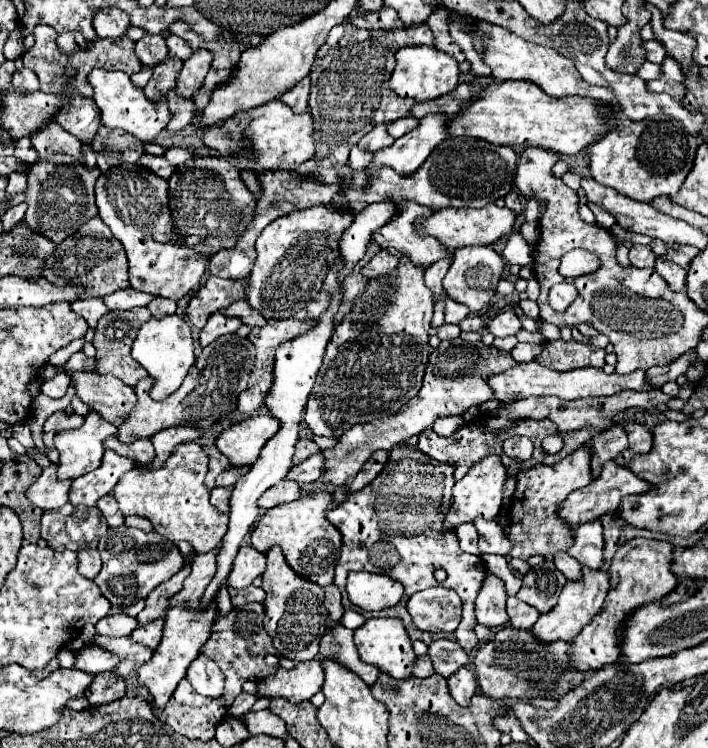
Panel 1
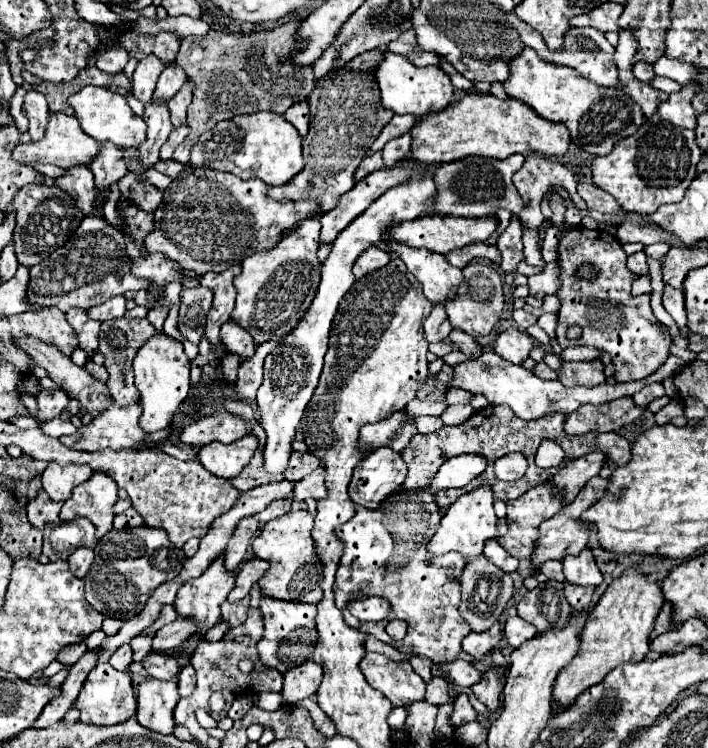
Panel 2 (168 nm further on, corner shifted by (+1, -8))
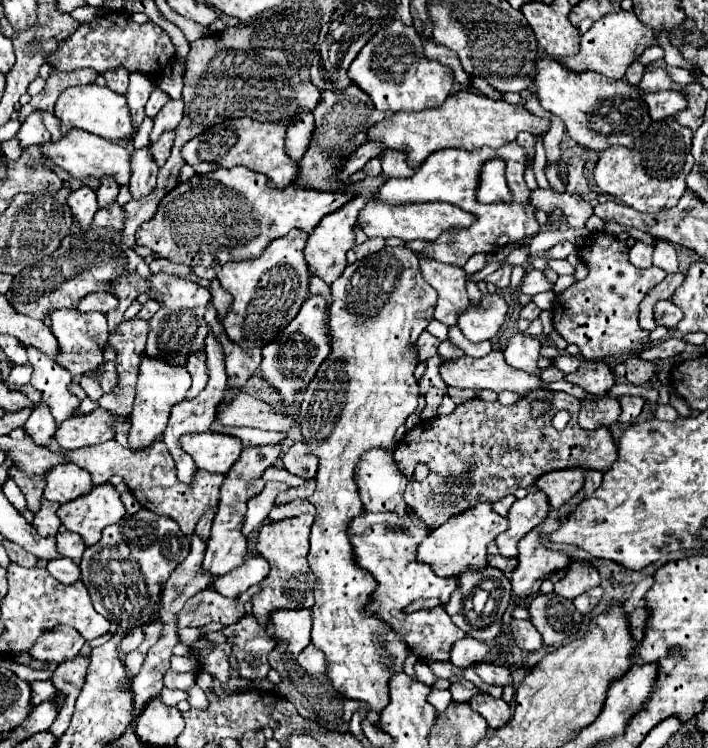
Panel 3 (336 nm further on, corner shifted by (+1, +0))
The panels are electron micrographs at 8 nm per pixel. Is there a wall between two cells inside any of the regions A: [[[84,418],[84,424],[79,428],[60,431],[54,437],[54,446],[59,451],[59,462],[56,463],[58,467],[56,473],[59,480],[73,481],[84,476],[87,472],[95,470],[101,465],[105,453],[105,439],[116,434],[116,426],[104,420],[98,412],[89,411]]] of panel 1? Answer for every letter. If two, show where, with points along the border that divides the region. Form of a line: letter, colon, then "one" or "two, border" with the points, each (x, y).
A: one

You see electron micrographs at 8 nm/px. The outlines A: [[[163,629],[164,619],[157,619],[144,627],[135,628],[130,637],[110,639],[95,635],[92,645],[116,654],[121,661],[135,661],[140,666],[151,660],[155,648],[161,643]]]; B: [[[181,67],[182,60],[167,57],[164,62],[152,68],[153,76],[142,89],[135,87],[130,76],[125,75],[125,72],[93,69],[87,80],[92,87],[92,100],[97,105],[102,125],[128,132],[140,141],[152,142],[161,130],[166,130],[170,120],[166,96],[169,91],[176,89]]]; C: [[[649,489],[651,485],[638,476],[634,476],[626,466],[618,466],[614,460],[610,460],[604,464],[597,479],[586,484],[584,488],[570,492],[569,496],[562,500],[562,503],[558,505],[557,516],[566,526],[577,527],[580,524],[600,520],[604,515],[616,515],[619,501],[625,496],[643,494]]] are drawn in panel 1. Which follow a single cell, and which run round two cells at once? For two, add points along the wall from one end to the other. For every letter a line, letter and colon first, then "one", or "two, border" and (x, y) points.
A: two, border (129, 638), (142, 643), (154, 650)
B: two, border (142, 88), (144, 95), (153, 102), (165, 99)
C: one

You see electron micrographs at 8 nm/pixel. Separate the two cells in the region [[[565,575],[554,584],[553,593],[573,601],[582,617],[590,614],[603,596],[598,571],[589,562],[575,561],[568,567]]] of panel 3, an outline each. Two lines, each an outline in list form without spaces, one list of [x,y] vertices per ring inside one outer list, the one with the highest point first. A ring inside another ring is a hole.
[[[575,561],[565,572],[564,578],[554,584],[553,593],[565,600],[575,600],[577,596],[597,588],[601,582],[598,571],[589,562]]]
[[[600,587],[588,589],[588,592],[584,592],[583,594],[580,594],[580,596],[577,596],[575,600],[573,600],[574,606],[576,606],[576,609],[580,614],[583,616],[586,616],[587,614],[590,614],[596,608],[596,604],[600,602],[600,599],[602,599],[603,596],[603,590]]]

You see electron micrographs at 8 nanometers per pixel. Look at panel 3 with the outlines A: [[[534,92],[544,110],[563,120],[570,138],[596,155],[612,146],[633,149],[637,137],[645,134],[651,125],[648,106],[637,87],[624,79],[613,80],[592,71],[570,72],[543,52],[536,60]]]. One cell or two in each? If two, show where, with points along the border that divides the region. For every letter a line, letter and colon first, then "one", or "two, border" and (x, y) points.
A: one

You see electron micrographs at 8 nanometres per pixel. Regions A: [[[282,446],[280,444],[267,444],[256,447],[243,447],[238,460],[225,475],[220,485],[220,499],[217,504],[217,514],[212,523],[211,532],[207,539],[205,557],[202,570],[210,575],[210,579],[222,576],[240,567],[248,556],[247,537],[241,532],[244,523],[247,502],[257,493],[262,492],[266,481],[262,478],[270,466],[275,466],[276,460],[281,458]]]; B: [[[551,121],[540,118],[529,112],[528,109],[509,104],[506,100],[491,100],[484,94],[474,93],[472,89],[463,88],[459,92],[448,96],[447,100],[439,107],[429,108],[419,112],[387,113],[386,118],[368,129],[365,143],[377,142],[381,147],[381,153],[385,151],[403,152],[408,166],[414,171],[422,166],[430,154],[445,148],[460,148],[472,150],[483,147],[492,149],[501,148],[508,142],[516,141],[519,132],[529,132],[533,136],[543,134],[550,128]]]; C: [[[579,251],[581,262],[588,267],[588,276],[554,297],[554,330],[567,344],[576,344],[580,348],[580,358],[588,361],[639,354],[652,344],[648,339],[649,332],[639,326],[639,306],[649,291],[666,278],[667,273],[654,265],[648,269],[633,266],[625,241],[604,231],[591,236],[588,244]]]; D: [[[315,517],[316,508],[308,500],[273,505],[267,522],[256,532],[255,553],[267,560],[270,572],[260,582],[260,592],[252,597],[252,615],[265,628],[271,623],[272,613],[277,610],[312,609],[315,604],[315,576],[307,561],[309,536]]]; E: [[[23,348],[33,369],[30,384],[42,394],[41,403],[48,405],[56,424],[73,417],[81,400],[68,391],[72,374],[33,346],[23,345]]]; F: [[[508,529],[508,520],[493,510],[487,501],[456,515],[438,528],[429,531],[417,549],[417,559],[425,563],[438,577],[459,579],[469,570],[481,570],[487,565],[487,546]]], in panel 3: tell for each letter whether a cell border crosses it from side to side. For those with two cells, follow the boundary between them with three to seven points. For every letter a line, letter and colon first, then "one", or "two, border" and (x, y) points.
A: one
B: one
C: one
D: two, border (314, 517), (309, 513), (301, 513), (279, 521), (267, 521)
E: one
F: one

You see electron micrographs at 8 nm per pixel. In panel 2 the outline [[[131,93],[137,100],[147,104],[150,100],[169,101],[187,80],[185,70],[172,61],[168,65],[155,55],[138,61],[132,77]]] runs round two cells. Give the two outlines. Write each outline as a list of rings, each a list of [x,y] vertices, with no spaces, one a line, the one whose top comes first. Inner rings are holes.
[[[155,55],[146,56],[138,61],[132,77],[131,93],[137,100],[147,104],[153,99],[154,89],[161,72],[167,64]]]
[[[172,61],[161,72],[154,89],[153,99],[161,100],[161,102],[169,101],[179,92],[185,80],[187,80],[185,70],[178,63]]]

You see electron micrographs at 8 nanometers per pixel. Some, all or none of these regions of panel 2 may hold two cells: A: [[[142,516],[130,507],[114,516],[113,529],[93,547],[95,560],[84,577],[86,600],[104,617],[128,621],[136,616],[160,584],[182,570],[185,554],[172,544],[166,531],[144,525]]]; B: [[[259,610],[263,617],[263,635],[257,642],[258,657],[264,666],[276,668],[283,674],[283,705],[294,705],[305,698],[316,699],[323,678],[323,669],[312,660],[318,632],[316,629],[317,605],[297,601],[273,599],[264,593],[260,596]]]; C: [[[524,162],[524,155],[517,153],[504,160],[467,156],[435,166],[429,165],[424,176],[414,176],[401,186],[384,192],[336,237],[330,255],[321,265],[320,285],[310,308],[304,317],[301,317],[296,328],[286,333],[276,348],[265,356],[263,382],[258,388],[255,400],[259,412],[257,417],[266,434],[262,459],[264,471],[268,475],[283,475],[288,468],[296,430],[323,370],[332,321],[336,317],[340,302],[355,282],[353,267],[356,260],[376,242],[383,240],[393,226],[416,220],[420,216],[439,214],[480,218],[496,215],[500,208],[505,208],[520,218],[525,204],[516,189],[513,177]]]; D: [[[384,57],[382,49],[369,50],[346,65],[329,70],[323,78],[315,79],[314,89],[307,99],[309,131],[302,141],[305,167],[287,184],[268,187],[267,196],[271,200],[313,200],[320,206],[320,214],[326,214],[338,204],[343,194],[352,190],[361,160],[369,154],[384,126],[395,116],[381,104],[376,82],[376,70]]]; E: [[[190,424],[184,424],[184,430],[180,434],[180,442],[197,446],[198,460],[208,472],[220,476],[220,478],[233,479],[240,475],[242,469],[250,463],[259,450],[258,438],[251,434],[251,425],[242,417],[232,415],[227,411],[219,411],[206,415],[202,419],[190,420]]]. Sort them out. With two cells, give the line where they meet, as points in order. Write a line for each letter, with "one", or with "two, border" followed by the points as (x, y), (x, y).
A: two, border (143, 525), (133, 528), (113, 529)
B: two, border (311, 659), (295, 665), (283, 674)
C: two, border (434, 166), (432, 179), (435, 194), (430, 204), (430, 213)
D: one
E: two, border (250, 433), (245, 433), (227, 443), (217, 440), (205, 443), (199, 449)

